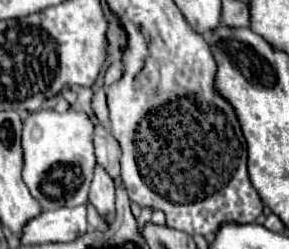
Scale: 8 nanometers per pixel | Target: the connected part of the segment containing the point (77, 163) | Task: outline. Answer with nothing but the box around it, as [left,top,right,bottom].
[22,109,96,211]

